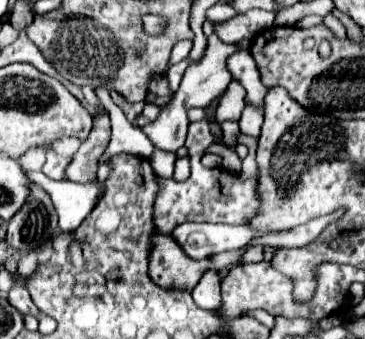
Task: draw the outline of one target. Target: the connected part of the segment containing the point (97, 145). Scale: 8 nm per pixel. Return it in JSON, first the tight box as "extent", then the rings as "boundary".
{"extent":[66,109,110,183],"boundary":[[[100,109],[94,115],[90,135],[86,137],[86,141],[80,145],[70,165],[66,167],[66,179],[74,183],[94,183],[98,161],[106,151],[108,141],[110,141],[110,117],[106,109]]]}

